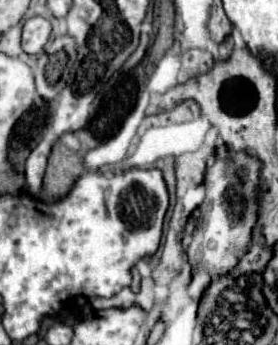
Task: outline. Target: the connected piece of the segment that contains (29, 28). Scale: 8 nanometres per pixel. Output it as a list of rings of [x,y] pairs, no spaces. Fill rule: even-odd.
[[[34,16],[30,20],[26,20],[24,24],[24,32],[22,32],[22,48],[28,54],[38,54],[42,52],[44,44],[48,42],[52,32],[52,26],[46,18],[42,16]]]

